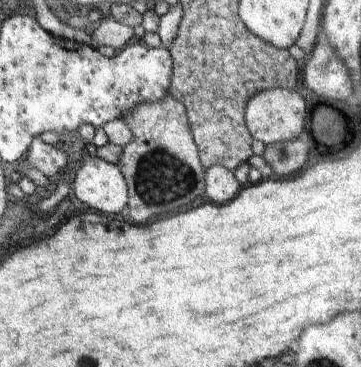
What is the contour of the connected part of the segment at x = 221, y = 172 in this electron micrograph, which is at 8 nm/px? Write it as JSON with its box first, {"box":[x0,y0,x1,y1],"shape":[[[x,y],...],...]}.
{"box":[204,165,242,205],"shape":[[[220,165],[206,169],[204,182],[205,199],[219,205],[231,201],[242,188],[233,172]]]}

